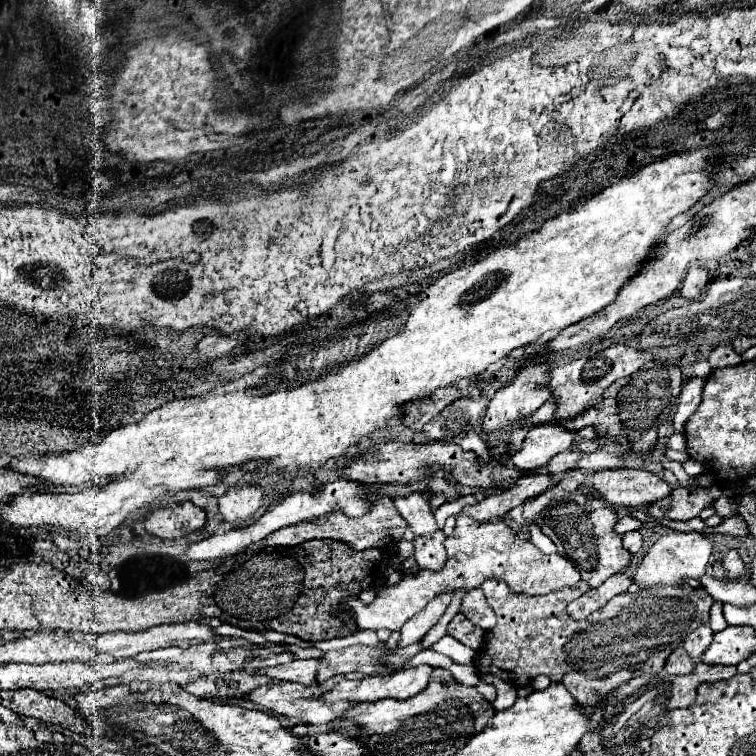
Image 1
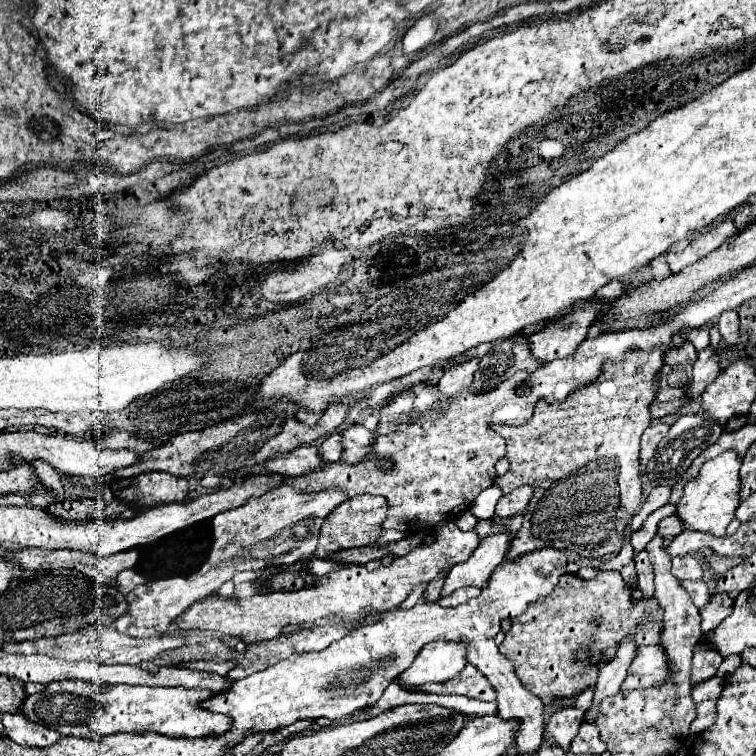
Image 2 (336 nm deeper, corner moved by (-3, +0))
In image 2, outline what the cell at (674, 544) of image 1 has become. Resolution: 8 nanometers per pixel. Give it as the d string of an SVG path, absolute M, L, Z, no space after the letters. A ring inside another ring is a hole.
M725 451L723 455L709 459L701 467L699 475L685 485L683 495L677 503L677 515L681 517L685 527L699 529L703 533L711 533L717 537L725 535L725 529L731 523L731 519L735 517L735 511L741 503L741 499L739 499L739 491L741 491L739 467L741 467L741 461L743 459L735 451Z

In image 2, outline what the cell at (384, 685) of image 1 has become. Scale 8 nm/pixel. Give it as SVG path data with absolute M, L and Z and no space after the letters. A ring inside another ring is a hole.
M433 641L421 649L417 659L399 675L409 687L417 687L421 683L439 683L447 681L461 673L467 665L467 647L459 641Z

